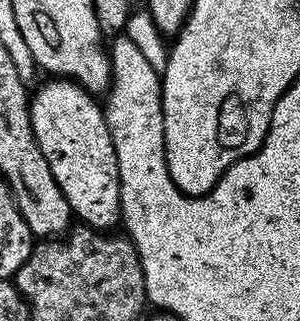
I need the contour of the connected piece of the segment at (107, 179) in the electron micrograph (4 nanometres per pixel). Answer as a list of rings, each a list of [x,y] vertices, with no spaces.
[[[48,79],[37,93],[31,94],[28,110],[34,139],[46,163],[50,163],[50,175],[54,175],[54,183],[58,183],[66,203],[70,203],[73,214],[89,229],[111,230],[115,226],[112,224],[115,221],[117,224],[121,220],[120,180],[118,179],[118,155],[114,151],[114,143],[111,142],[105,110],[101,102],[87,89],[72,80]]]

